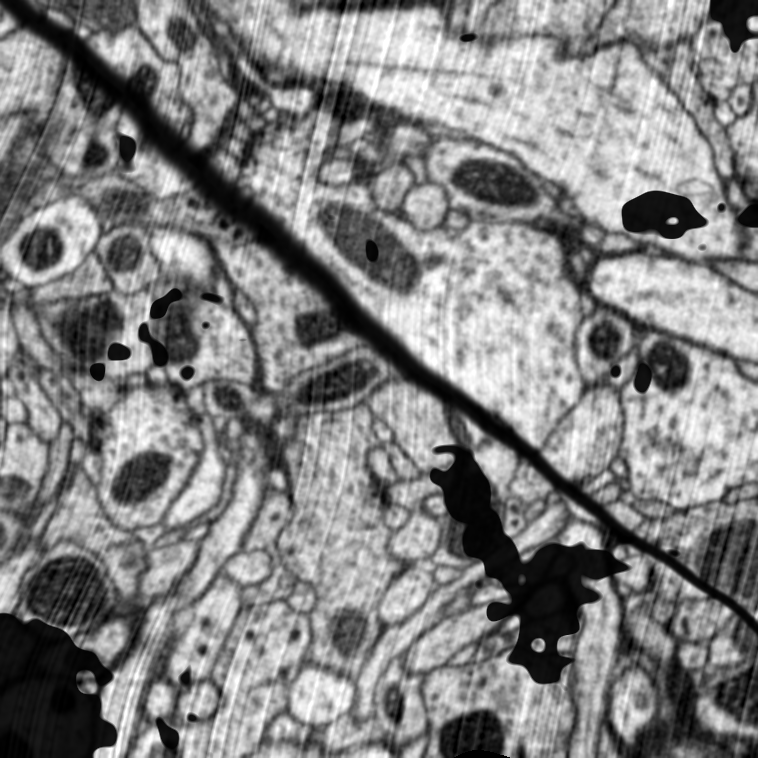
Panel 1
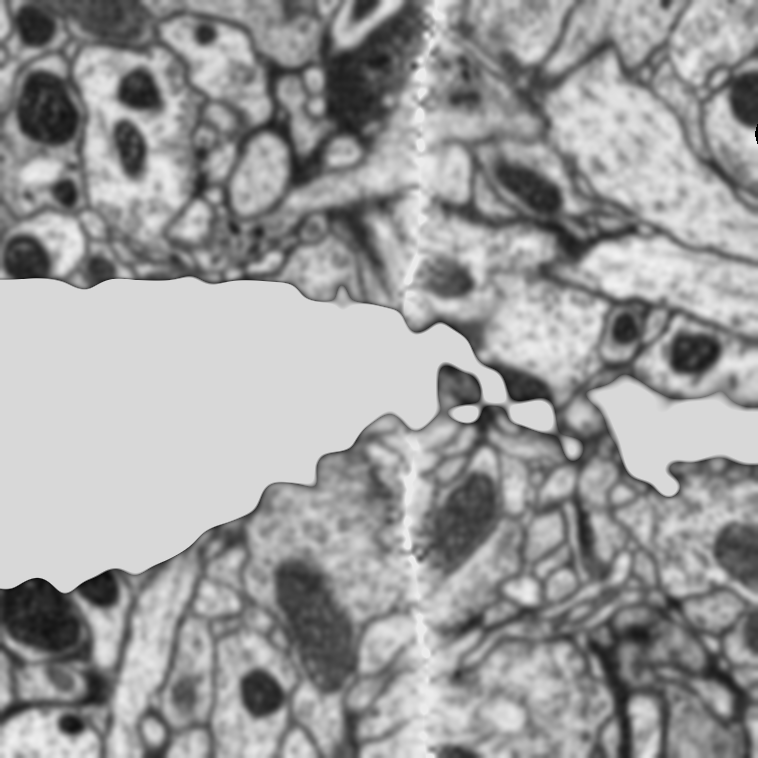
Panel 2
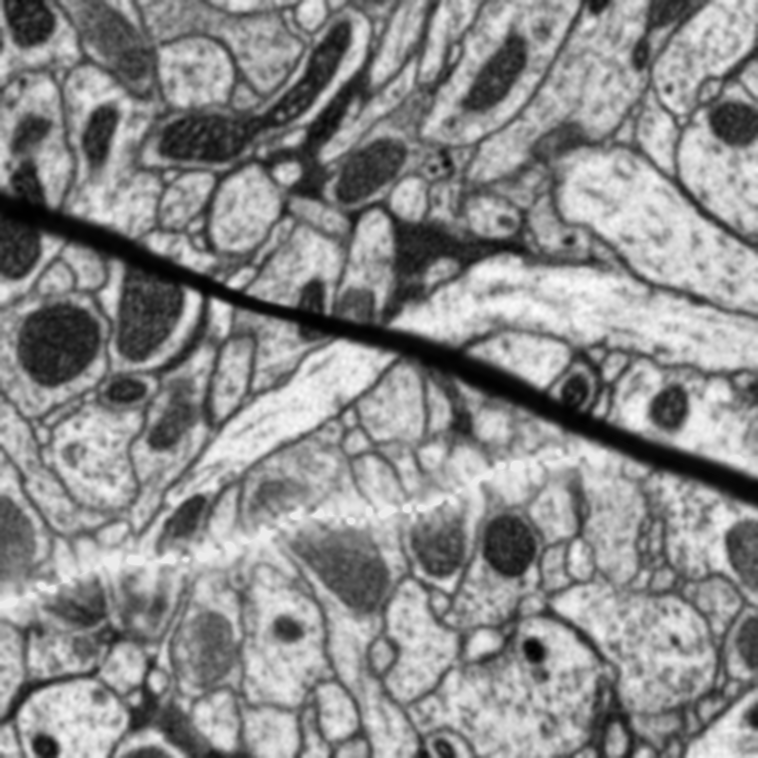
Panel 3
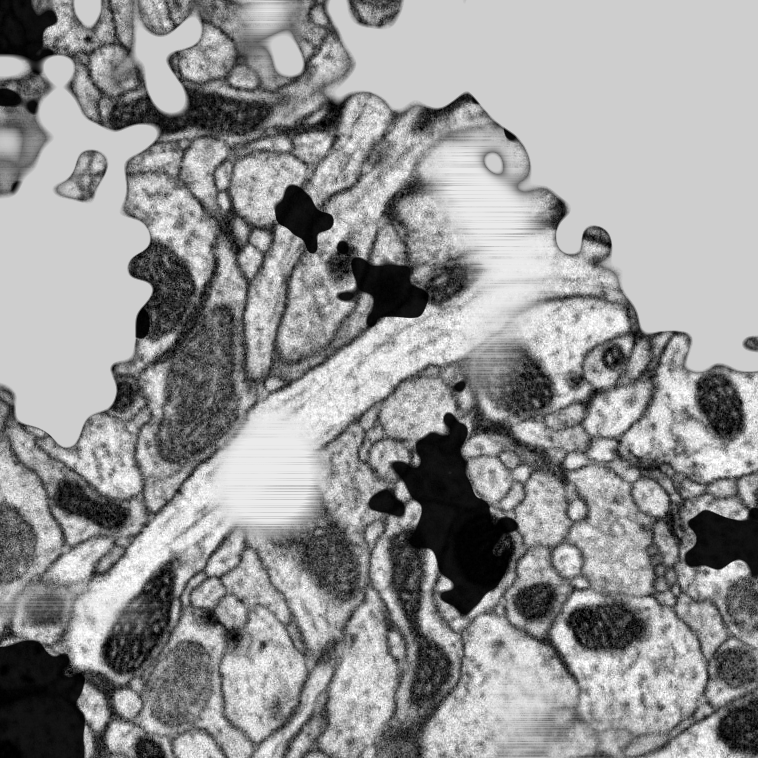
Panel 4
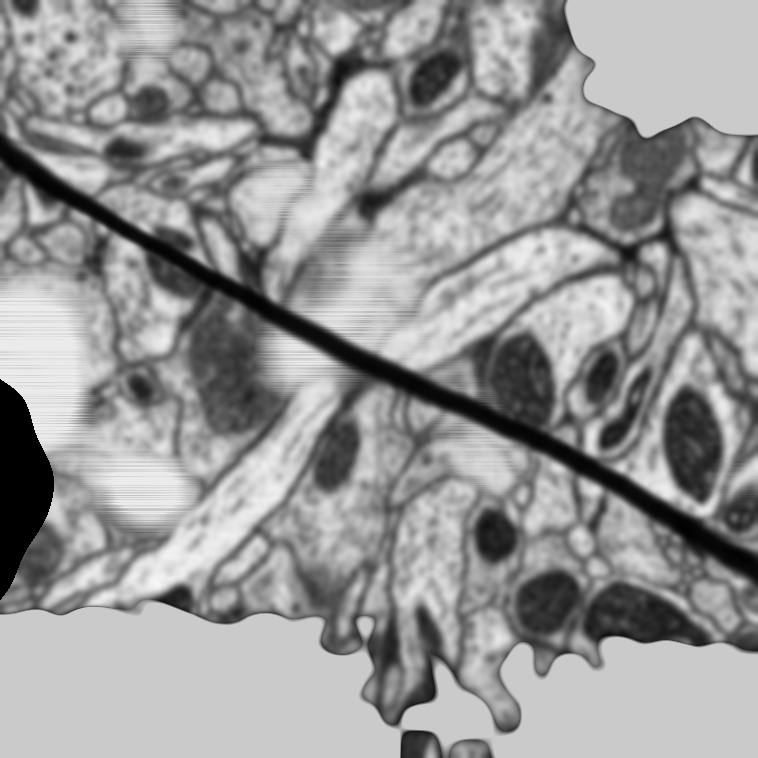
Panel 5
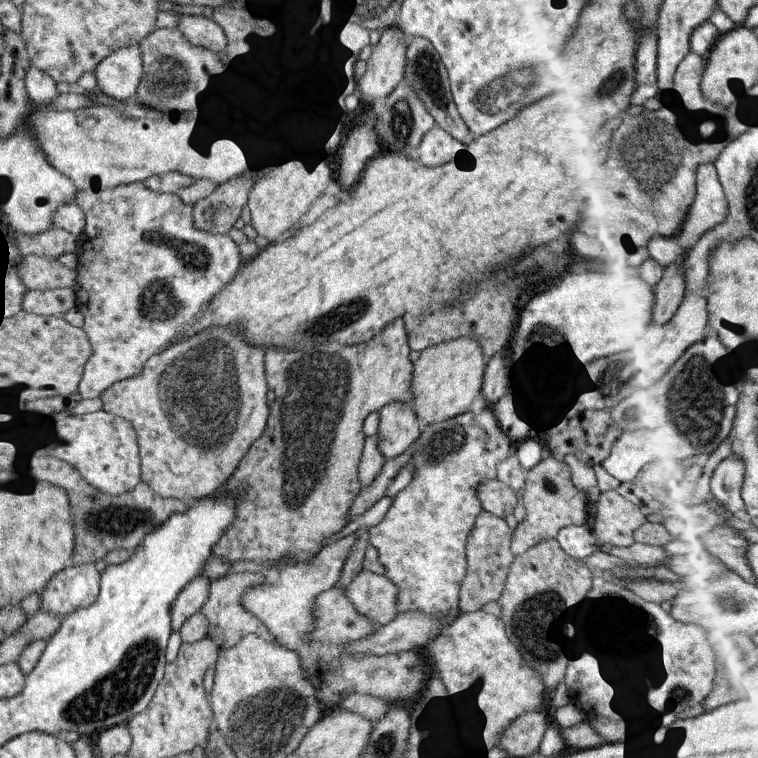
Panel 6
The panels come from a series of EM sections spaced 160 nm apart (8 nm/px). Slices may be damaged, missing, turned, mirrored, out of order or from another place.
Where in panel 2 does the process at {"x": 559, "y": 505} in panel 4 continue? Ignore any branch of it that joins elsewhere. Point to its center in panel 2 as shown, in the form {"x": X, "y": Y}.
{"x": 546, "y": 530}

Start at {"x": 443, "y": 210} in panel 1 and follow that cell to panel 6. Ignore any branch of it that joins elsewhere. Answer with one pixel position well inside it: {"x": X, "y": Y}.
{"x": 439, "y": 146}

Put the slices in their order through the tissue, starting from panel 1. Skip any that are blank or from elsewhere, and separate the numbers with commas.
1, 2, 3, 4, 5, 6

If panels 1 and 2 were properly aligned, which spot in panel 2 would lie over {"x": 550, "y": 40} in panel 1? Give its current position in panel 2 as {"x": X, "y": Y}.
{"x": 542, "y": 6}

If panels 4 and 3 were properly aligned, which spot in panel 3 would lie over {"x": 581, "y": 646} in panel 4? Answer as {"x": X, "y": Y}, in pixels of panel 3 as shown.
{"x": 601, "y": 628}

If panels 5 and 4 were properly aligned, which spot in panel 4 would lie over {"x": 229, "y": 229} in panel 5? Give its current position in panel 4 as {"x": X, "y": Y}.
{"x": 234, "y": 216}

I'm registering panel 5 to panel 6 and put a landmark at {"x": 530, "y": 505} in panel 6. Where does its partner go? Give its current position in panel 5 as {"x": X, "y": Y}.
{"x": 541, "y": 486}

